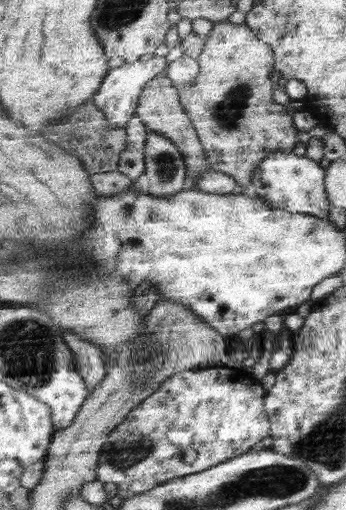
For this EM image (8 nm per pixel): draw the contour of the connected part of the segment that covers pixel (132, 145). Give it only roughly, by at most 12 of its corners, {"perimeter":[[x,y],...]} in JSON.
{"perimeter":[[137,115],[118,171],[135,183],[146,172],[149,129]]}

